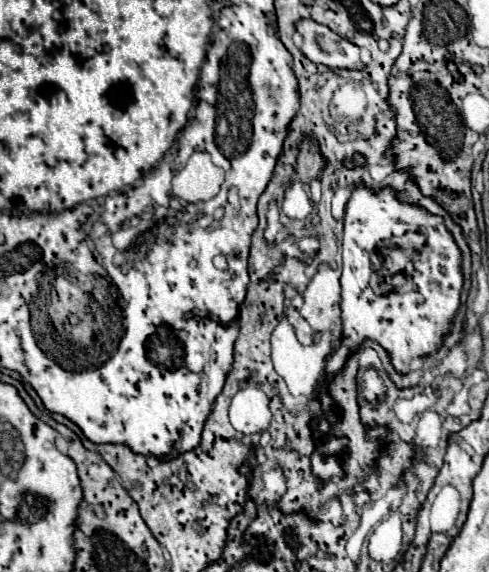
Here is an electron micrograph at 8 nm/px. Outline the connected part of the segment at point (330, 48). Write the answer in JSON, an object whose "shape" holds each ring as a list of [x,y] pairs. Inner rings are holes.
{"shape":[[[304,19],[298,21],[296,29],[304,37],[302,53],[312,63],[320,63],[332,69],[350,69],[350,71],[364,69],[364,63],[360,59],[360,49],[354,43],[330,31],[328,27],[312,19]]]}

